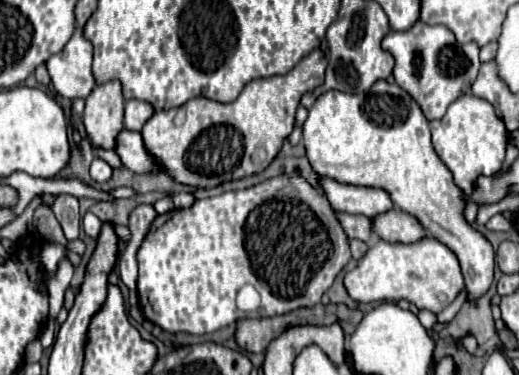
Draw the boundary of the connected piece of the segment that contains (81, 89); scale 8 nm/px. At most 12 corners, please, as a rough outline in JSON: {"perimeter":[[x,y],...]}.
{"perimeter":[[78,27],[46,61],[54,89],[86,99],[96,87],[92,43]]}

